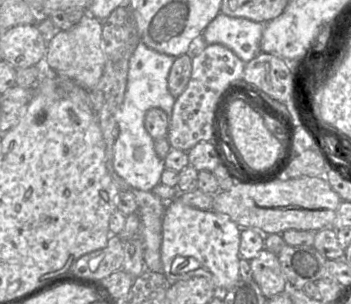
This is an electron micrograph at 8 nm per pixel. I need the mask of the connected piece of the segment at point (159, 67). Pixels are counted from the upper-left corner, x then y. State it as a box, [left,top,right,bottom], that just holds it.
[113,42,180,202]

